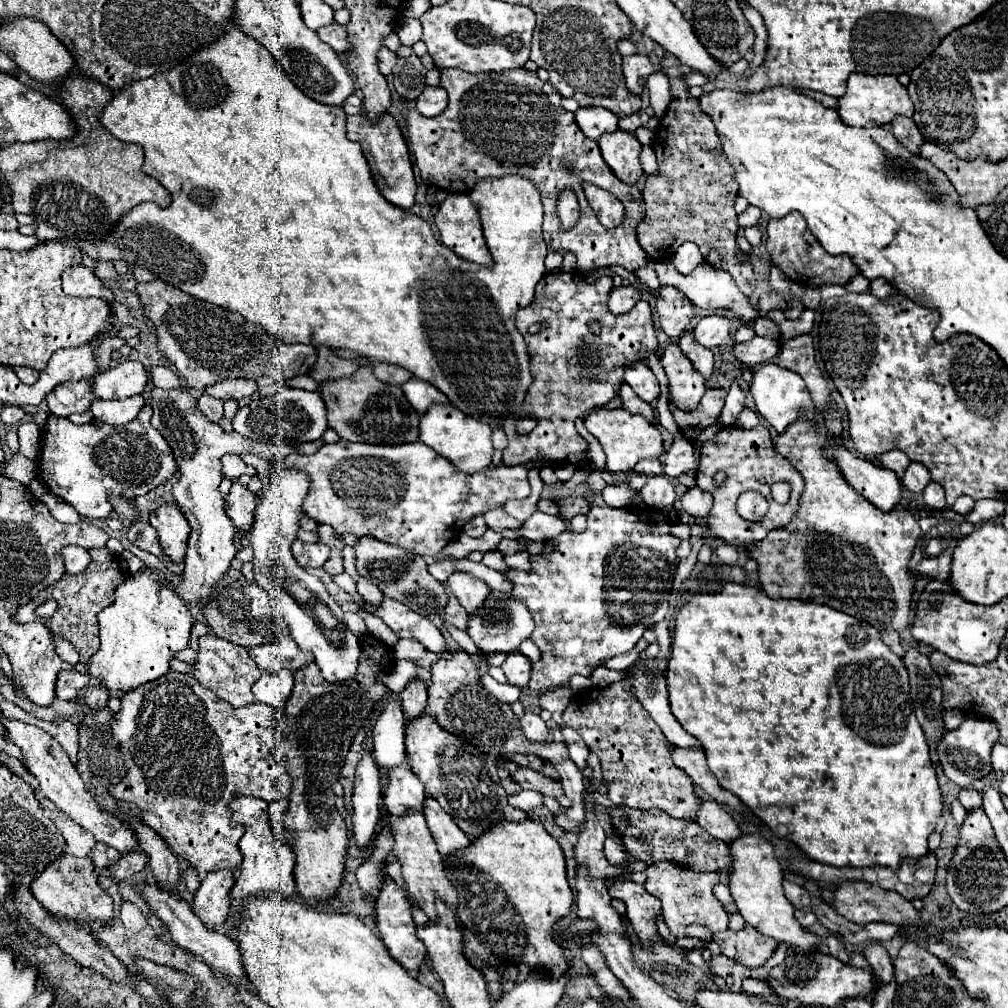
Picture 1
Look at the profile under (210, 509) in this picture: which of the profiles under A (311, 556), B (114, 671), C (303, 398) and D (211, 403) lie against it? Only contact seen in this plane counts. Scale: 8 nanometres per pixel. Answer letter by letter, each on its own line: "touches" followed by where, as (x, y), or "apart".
A: apart
B: touches (175, 593)
C: touches (238, 433)
D: touches (204, 414)

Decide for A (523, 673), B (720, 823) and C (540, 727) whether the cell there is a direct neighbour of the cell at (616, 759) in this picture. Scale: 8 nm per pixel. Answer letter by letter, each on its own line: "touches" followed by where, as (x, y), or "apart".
A: apart
B: touches (698, 811)
C: apart

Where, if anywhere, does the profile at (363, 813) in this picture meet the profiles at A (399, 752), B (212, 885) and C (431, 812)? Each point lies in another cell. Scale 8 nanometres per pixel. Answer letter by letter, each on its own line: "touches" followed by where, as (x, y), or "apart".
A: touches (377, 768)
B: apart
C: apart

